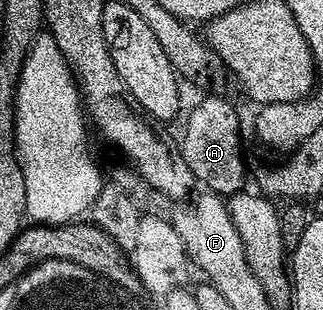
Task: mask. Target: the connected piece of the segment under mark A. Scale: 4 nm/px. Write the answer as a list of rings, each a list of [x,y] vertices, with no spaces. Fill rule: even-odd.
[[[205,96],[197,107],[187,111],[188,119],[184,122],[184,139],[179,139],[178,145],[184,153],[186,164],[190,164],[190,172],[197,183],[205,191],[221,196],[231,196],[241,193],[244,182],[244,162],[240,159],[240,118],[236,110],[224,98]]]

